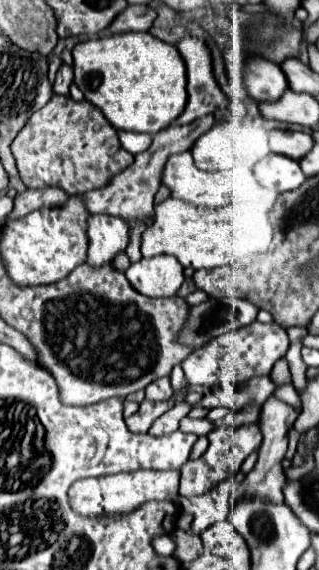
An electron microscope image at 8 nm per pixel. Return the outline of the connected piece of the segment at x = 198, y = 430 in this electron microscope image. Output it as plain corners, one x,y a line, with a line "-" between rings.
184,416
184,418
180,420
180,430
192,432
192,434
196,434
196,436
206,436
214,426
216,426
216,424
210,422
210,420
206,420
206,418
202,418
202,420
194,420
194,418

